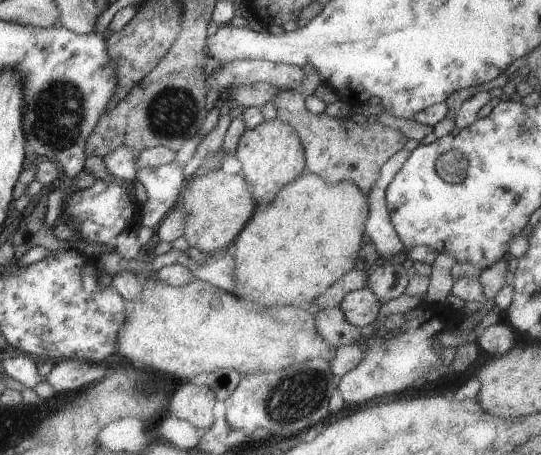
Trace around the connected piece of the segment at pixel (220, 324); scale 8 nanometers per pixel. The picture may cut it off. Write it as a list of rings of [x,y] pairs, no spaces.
[[[154,275],[139,276],[142,282],[141,299],[134,302],[131,314],[125,318],[117,338],[117,352],[122,356],[144,362],[154,370],[166,372],[178,380],[192,380],[194,376],[228,368],[248,376],[257,372],[275,373],[296,363],[323,358],[332,346],[318,334],[314,310],[294,305],[261,307],[226,292],[206,281],[192,280],[187,285],[172,287]]]

